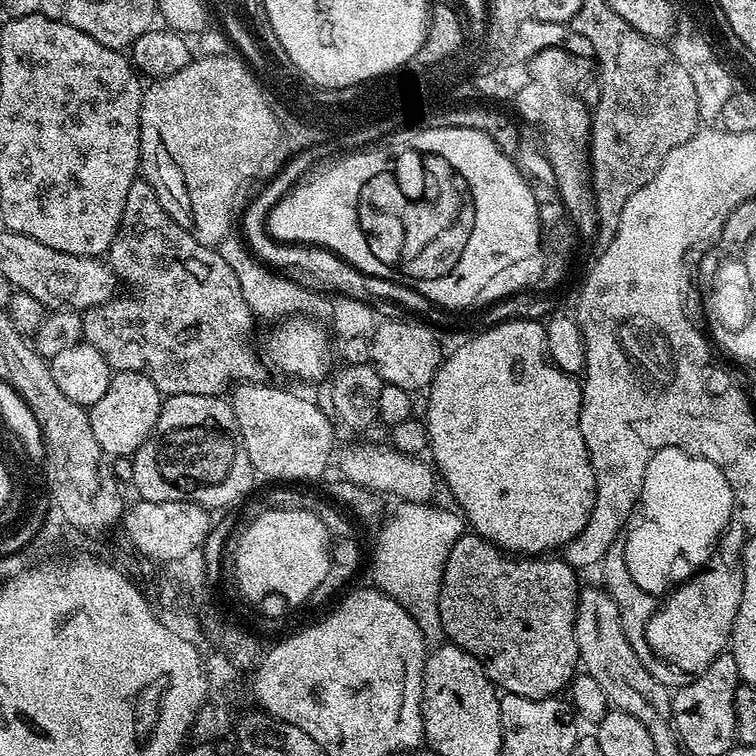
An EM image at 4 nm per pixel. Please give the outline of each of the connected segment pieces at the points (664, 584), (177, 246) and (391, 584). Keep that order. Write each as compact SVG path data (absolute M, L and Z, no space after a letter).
M663 447L651 456L646 466L638 505L638 519L626 534L626 566L631 580L641 593L662 594L672 586L685 583L701 571L712 555L721 534L731 523L734 514L728 510L733 501L732 491L720 467L708 459L695 456L687 449Z
M137 178L130 186L130 194L126 194L120 229L106 253L106 260L117 281L124 283L125 280L132 287L132 296L121 295L83 313L82 340L106 358L113 373L146 374L165 397L178 394L223 397L237 382L261 379L262 360L257 349L256 352L252 349L254 317L250 306L246 306L246 298L242 298L242 286L238 286L234 270L226 266L219 251L199 244L185 228L172 221L162 202L158 202L158 194L154 194L143 178Z
M404 502L399 507L392 517L389 515L383 521L378 532L380 537L376 540L376 553L372 556L374 584L412 615L425 641L440 642L445 639L440 621L440 579L444 576L448 552L456 539L465 535L466 524L455 511L432 508L431 503Z

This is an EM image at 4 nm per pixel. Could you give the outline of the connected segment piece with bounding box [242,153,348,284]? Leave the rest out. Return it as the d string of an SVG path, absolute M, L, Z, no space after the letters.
M298 153L288 161L271 180L267 181L267 183L257 191L252 203L248 205L246 211L243 213L242 225L244 224L245 232L243 235L246 237L246 243L249 249L251 249L263 263L269 266L289 264L292 270L296 270L301 264L308 264L308 268L312 268L312 272L320 272L320 276L328 276L328 284L332 284L332 280L336 280L336 284L344 284L344 276L348 276L348 272L340 272L340 264L336 264L339 256L337 256L335 260L332 260L332 257L334 257L336 253L331 252L330 255L324 256L327 249L318 246L314 252L304 252L304 260L300 260L300 256L296 256L296 252L292 252L292 249L296 246L295 243L281 242L268 235L266 225L268 223L268 216L272 212L272 207L274 207L295 184L299 184L300 181L308 175L309 171L310 170L304 166L304 156Z

